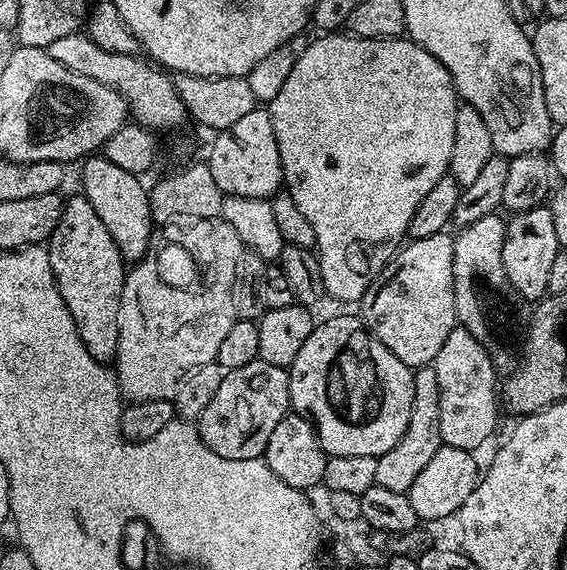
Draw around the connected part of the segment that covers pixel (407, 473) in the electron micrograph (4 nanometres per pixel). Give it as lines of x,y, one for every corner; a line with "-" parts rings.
423,366
414,372
414,393
412,394
412,414
408,418
408,430
376,462
376,485
387,490
409,493
412,482
428,466
432,454
443,447
440,434
440,382
436,382
436,370
432,366

